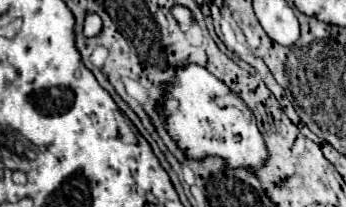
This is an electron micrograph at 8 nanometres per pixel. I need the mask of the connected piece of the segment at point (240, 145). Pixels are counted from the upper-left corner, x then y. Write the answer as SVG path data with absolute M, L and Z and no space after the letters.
M187 63L175 69L175 79L169 83L163 101L177 99L177 113L167 113L161 109L161 119L165 123L167 133L177 143L181 151L185 151L187 159L205 159L205 157L221 157L227 169L259 169L265 165L269 151L263 141L263 135L257 127L253 111L247 103L233 93L221 79L211 75L205 67Z

